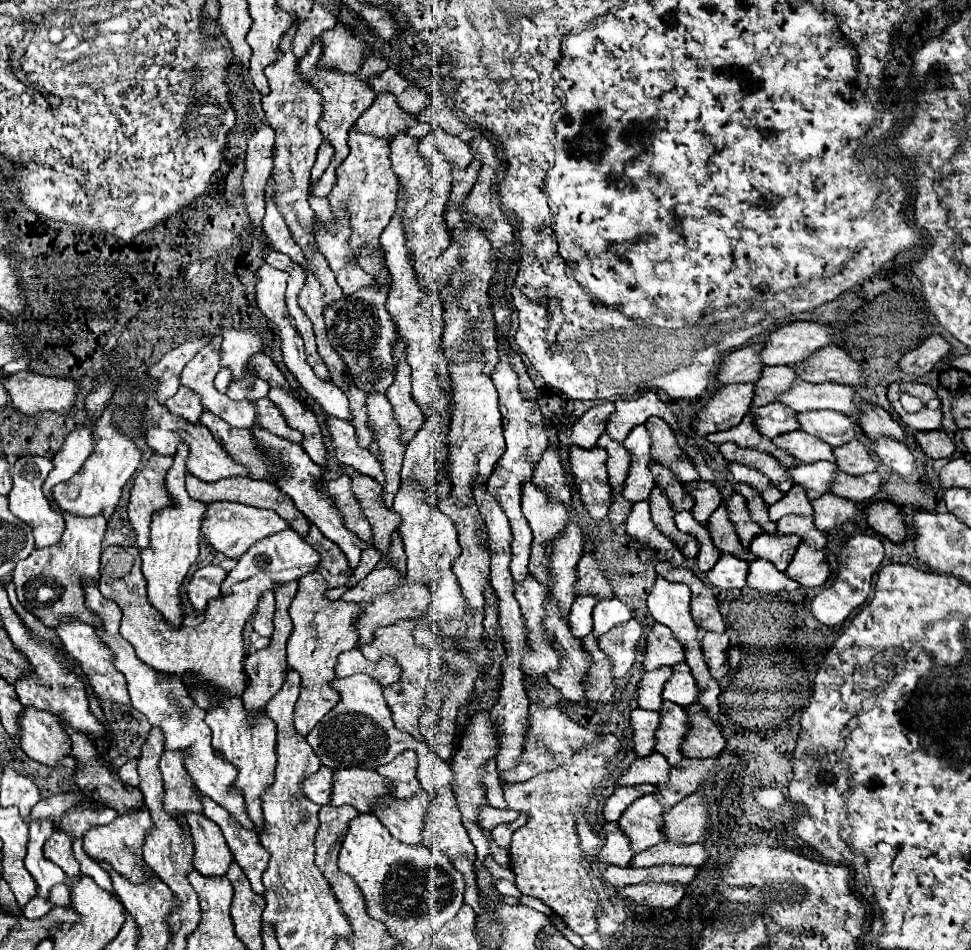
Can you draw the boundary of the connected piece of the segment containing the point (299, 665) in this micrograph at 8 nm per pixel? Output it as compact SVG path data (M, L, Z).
M314 524L308 532L308 538L304 538L304 540L320 554L320 568L316 568L316 572L304 574L298 580L300 586L298 586L298 592L290 606L294 630L292 630L292 636L288 638L288 650L286 650L288 664L302 678L302 692L300 692L300 698L296 702L296 712L294 712L296 730L302 736L306 736L322 720L322 716L328 714L340 700L340 694L334 692L334 688L330 686L330 680L336 678L334 666L336 666L338 654L352 650L358 642L356 630L354 630L354 620L362 612L360 606L354 602L342 602L342 600L330 602L324 598L324 592L328 588L344 586L352 574L344 552L340 552L340 548L336 548L336 544L332 544L332 540L328 540Z

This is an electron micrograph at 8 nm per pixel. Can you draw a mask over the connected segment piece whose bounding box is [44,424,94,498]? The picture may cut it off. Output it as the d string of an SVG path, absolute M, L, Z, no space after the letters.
M86 424L68 434L64 446L52 458L54 470L48 474L44 482L44 494L48 498L50 498L50 490L56 484L72 478L82 468L84 460L92 454L92 432L94 432L94 424Z

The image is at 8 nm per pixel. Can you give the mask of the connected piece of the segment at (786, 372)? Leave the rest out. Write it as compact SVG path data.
M764 366L764 376L754 382L756 398L752 398L752 406L774 402L776 396L786 392L794 380L798 380L798 376L792 366Z

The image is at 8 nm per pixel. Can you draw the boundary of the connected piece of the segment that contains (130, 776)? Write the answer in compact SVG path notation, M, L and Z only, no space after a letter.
M132 758L132 760L128 760L122 768L118 768L118 776L120 776L120 780L122 780L124 784L138 786L140 776L138 776L138 772L136 772L136 760L138 760L138 758Z

